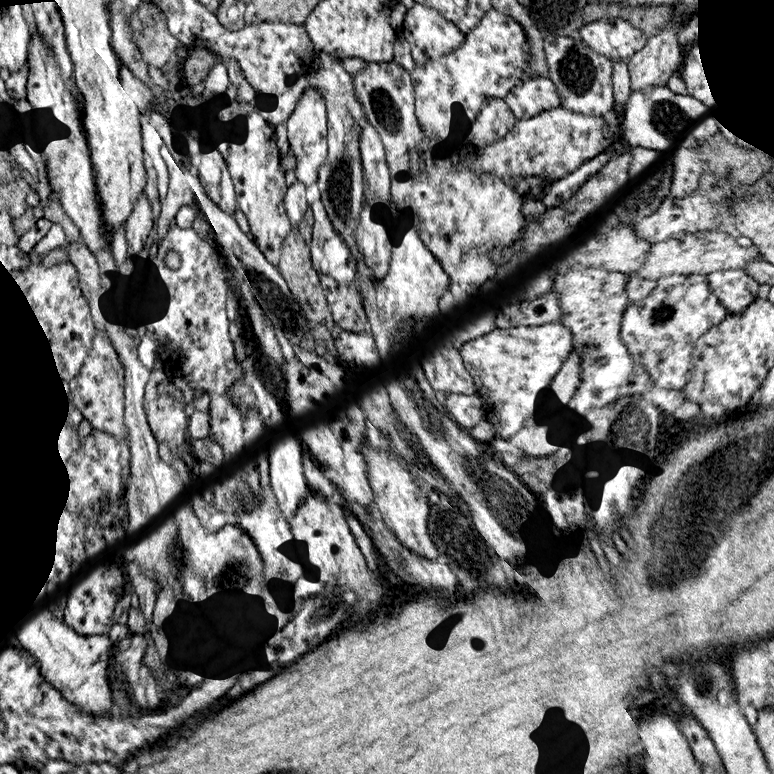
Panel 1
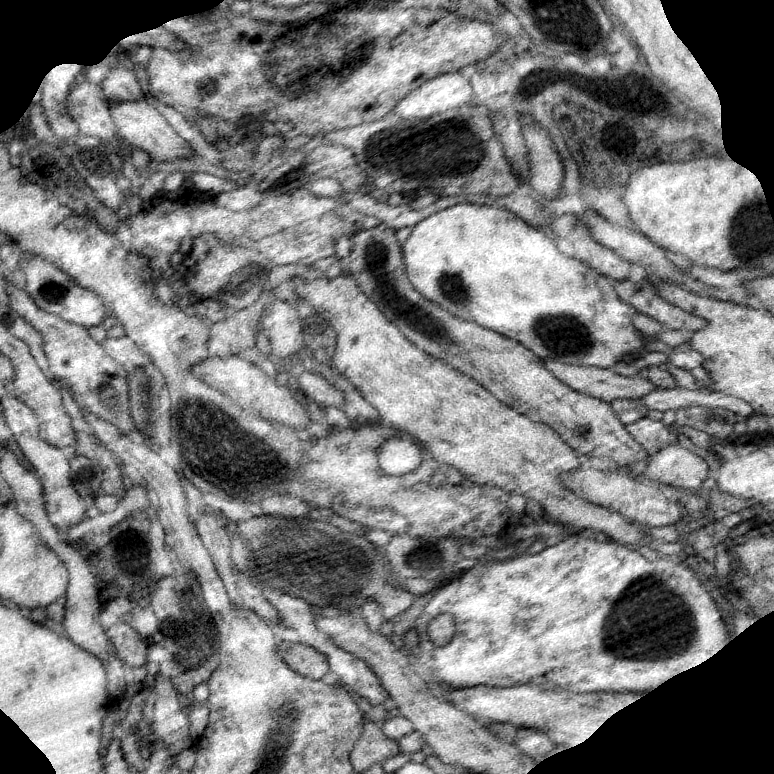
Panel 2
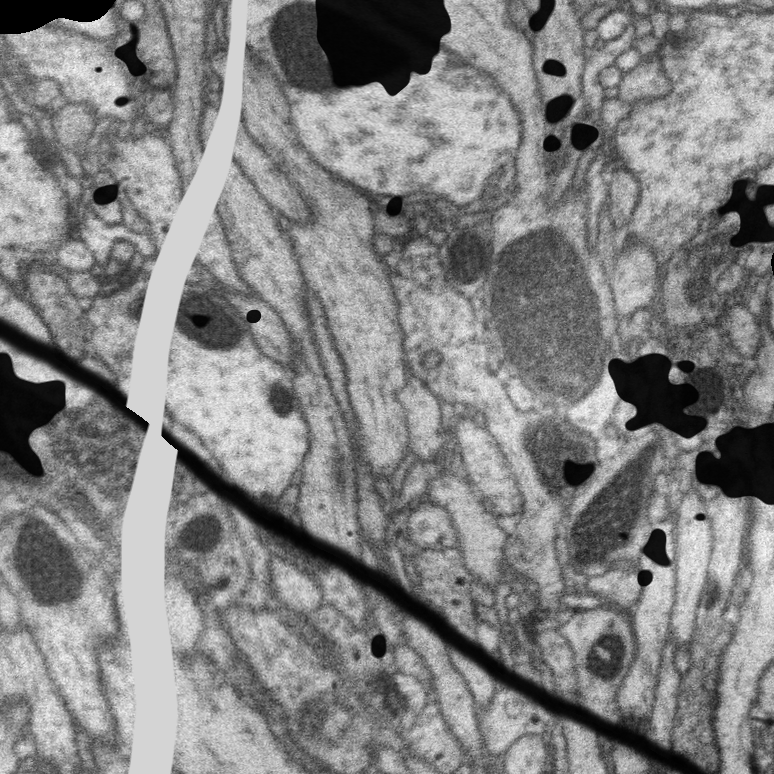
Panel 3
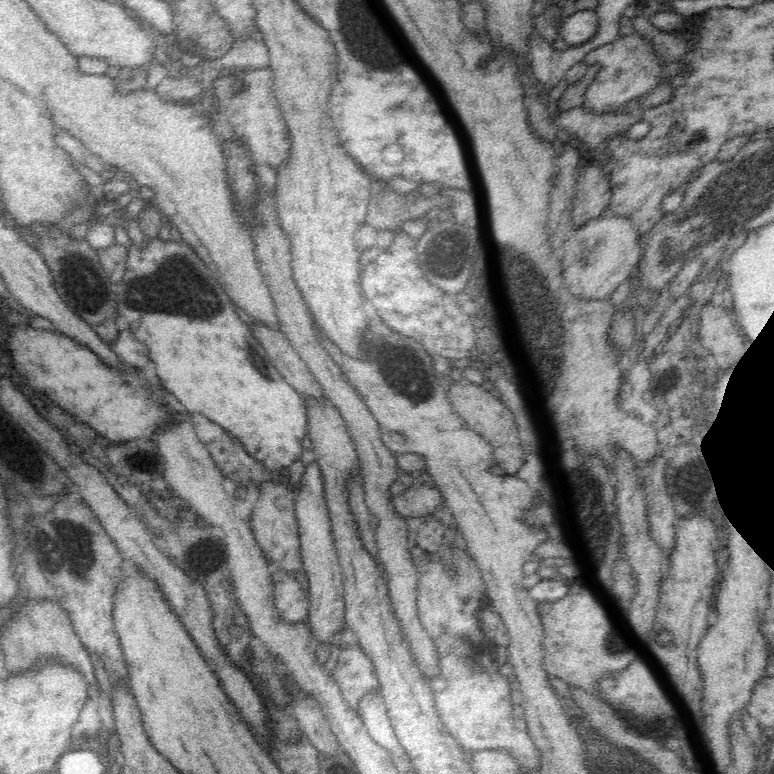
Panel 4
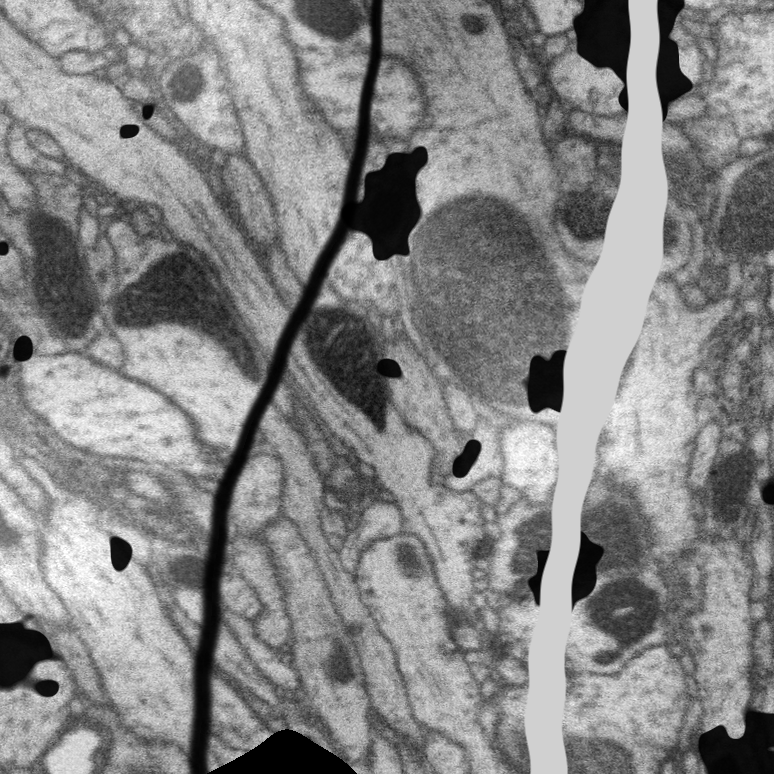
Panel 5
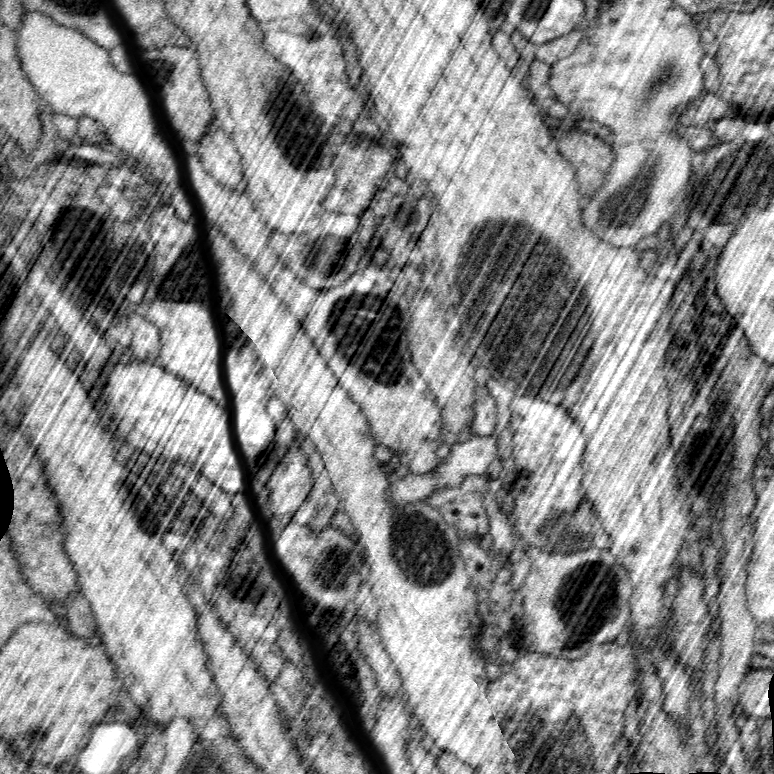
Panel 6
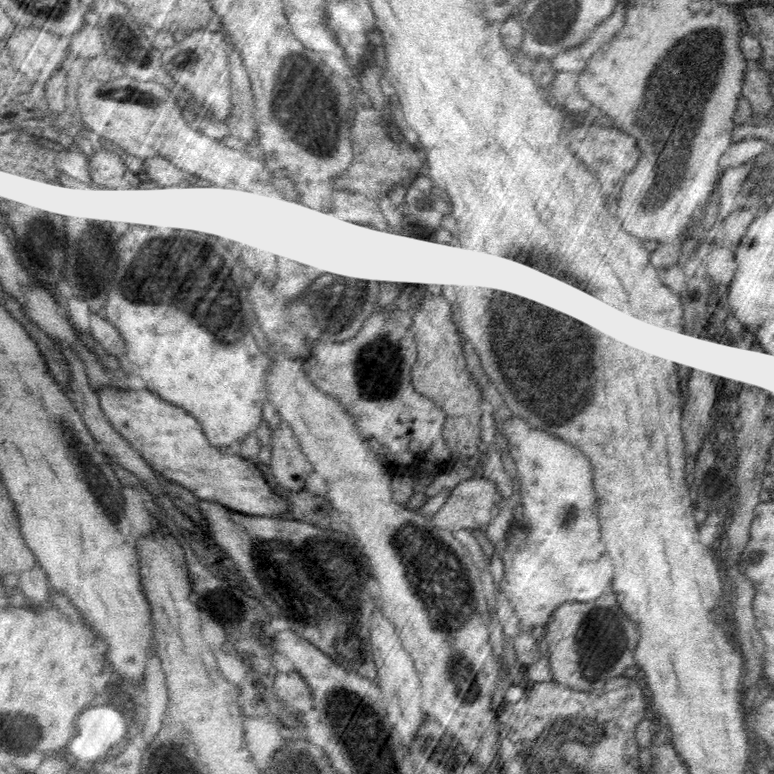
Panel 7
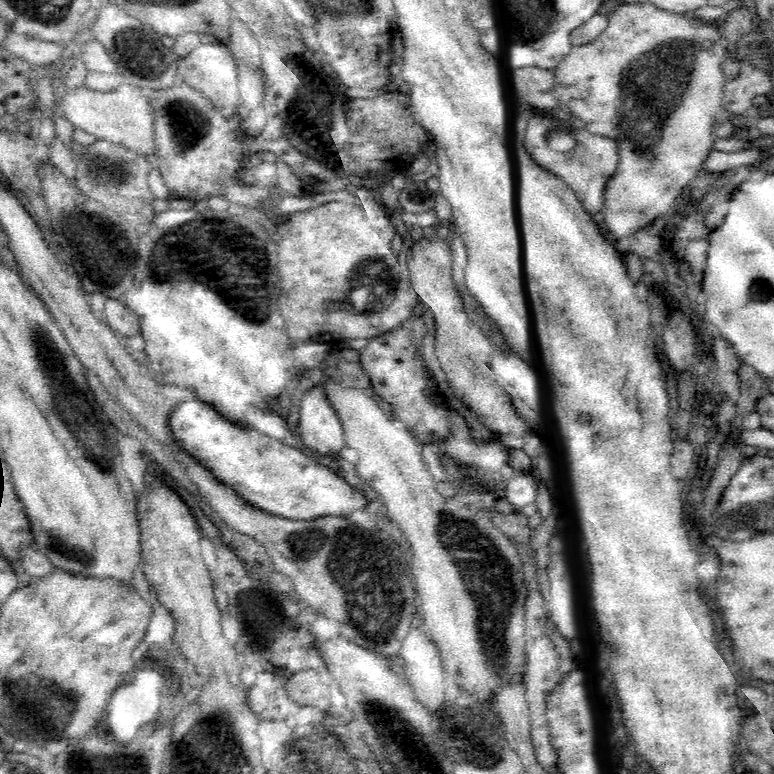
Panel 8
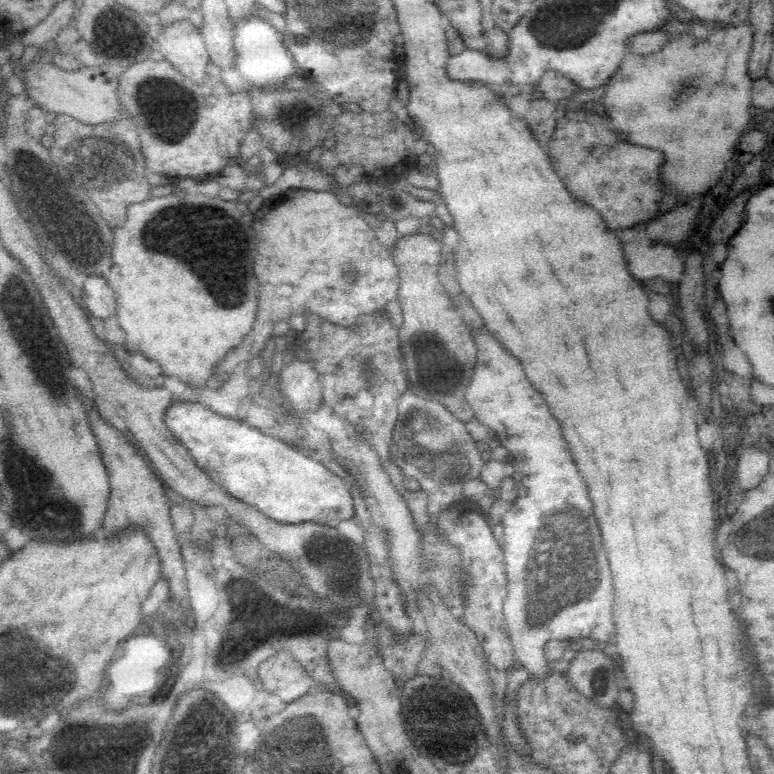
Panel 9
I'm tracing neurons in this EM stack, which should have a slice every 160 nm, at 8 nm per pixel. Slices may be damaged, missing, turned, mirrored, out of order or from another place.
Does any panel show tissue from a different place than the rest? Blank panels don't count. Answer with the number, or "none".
1

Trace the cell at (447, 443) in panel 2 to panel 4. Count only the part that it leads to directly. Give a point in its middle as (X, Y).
(323, 201)

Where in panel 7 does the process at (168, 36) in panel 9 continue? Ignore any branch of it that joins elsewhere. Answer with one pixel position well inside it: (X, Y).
(199, 62)

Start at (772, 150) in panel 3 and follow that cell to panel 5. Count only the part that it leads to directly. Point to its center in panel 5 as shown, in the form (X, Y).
(773, 65)

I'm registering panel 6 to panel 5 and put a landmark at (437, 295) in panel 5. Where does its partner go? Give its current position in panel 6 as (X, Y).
(478, 296)

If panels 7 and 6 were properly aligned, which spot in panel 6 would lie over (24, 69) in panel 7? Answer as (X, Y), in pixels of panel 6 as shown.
(54, 81)

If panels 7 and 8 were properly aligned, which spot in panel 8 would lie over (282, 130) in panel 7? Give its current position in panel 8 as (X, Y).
(302, 159)

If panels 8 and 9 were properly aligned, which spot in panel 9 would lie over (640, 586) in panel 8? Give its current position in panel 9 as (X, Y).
(656, 570)

